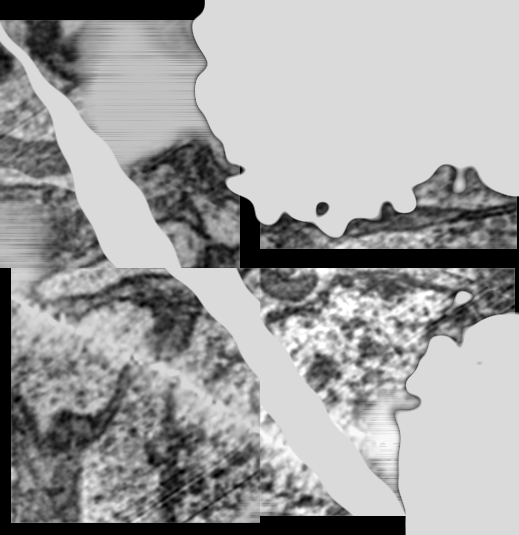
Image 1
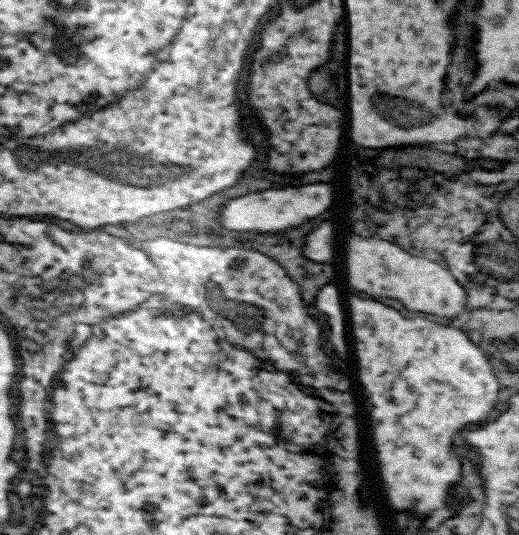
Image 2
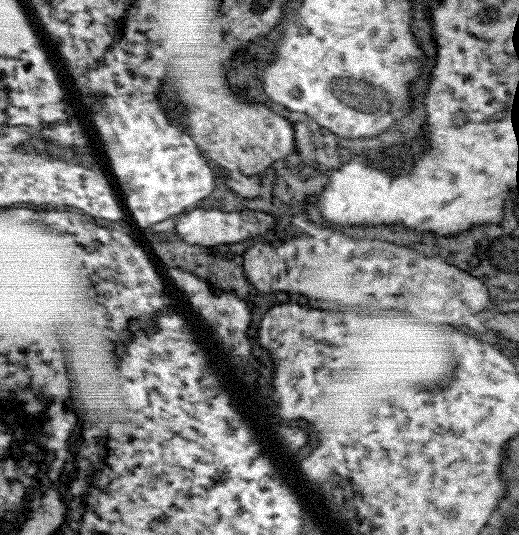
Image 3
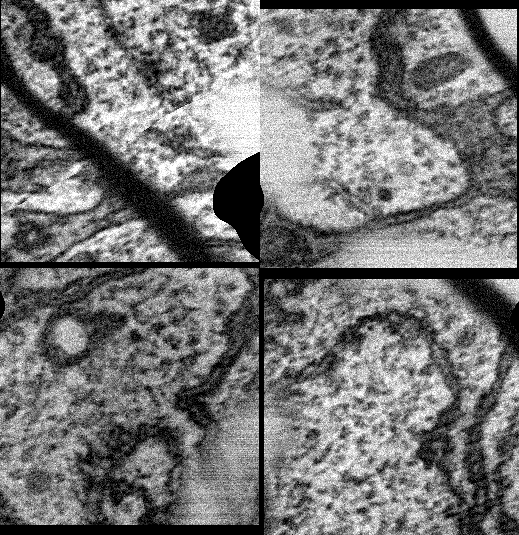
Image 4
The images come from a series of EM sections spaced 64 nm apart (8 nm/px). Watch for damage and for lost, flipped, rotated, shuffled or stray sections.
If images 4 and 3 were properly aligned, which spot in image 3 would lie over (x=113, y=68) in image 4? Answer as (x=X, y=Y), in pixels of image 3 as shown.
(x=108, y=73)

